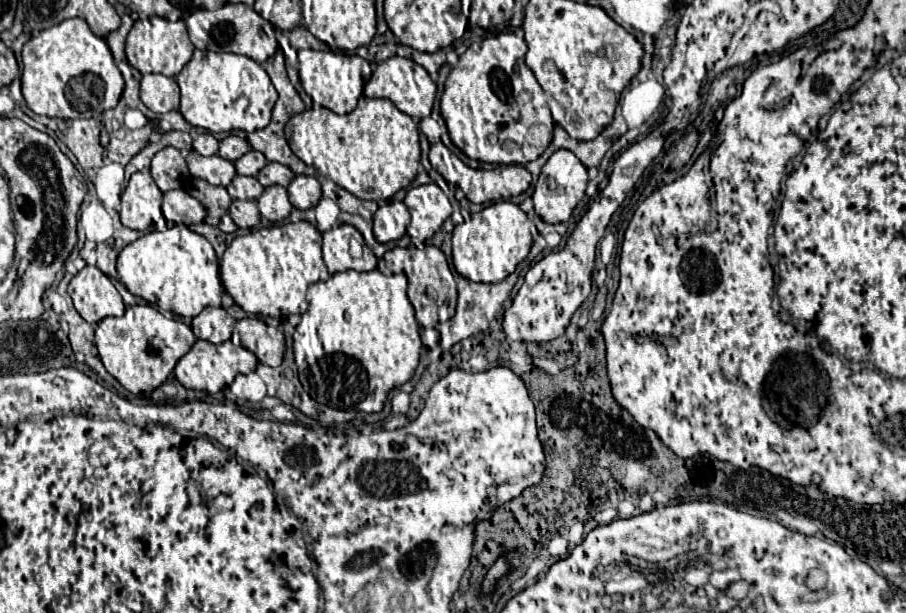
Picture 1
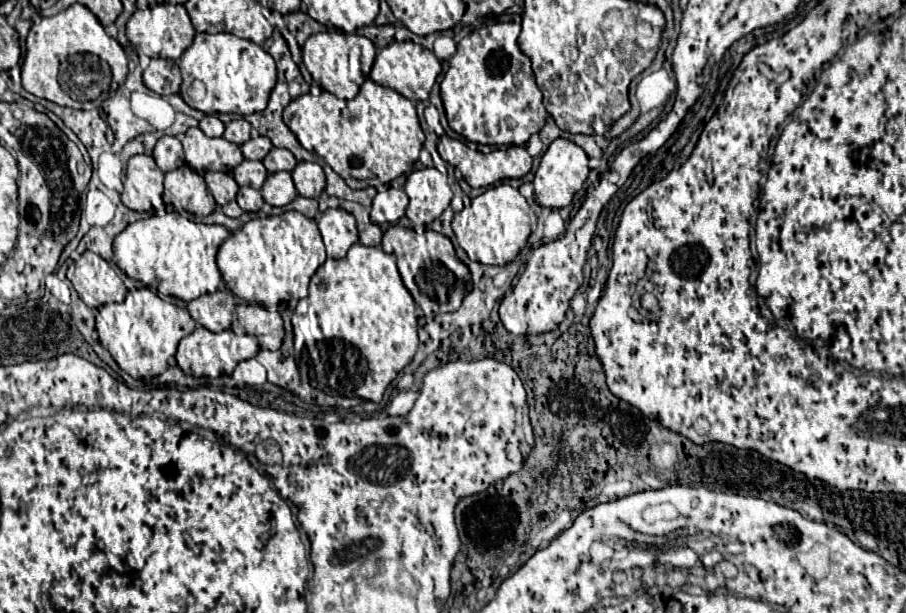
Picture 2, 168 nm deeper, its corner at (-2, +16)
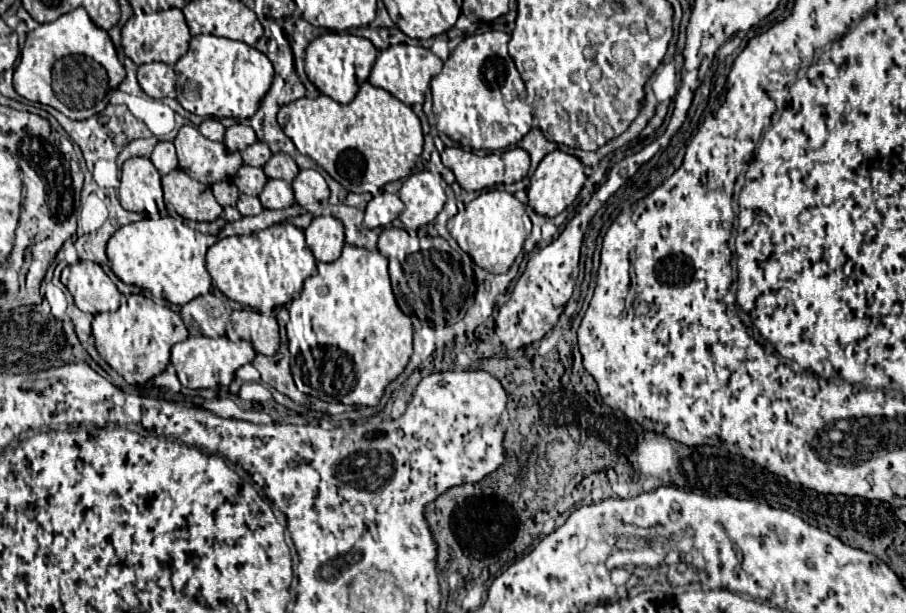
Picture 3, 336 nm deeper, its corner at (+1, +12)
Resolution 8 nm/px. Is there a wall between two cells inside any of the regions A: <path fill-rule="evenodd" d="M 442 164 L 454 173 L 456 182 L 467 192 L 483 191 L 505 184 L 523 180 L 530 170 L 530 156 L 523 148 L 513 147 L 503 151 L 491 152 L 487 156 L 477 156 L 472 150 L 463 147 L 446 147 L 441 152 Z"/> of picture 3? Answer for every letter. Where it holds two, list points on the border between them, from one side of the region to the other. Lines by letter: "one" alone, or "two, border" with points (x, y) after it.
A: one

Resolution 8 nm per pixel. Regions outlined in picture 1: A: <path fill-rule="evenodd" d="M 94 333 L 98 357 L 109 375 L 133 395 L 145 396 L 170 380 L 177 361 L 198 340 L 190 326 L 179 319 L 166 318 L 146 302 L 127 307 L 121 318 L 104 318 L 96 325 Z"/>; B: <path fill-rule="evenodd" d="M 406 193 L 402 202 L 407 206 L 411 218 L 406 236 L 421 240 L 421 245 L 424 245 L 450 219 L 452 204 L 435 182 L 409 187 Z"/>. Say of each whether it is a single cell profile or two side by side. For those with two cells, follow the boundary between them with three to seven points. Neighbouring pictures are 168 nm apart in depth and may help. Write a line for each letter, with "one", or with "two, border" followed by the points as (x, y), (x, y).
A: one
B: one

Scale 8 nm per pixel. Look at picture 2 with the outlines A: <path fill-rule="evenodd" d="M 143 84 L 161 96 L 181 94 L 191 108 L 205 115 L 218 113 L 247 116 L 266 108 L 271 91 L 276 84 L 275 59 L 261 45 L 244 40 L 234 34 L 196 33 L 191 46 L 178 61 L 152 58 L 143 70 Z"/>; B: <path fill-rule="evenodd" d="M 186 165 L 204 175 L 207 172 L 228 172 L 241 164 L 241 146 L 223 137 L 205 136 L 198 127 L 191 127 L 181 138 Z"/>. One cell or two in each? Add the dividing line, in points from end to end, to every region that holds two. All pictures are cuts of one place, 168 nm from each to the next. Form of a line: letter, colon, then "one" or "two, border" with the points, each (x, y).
A: two, border (177, 62), (181, 76), (179, 92)
B: one

